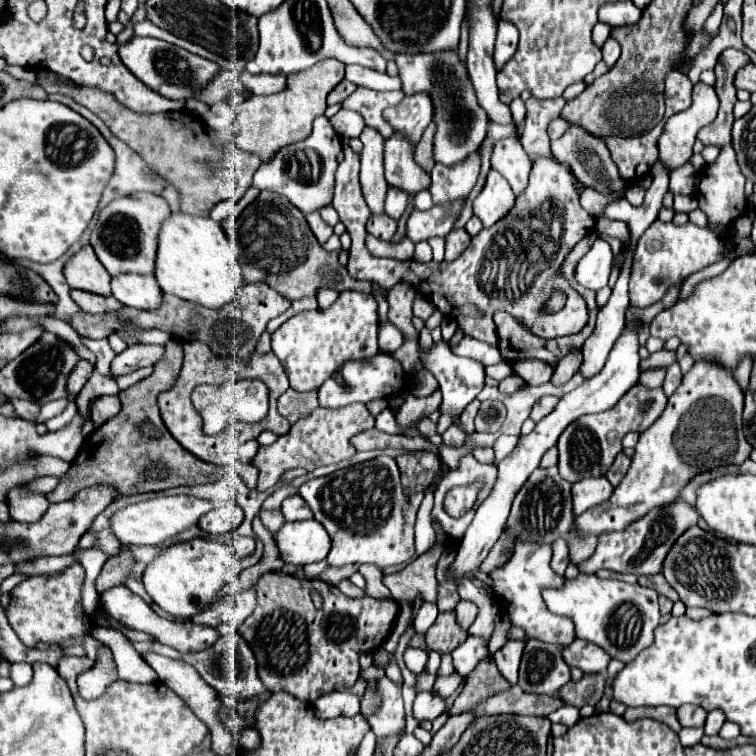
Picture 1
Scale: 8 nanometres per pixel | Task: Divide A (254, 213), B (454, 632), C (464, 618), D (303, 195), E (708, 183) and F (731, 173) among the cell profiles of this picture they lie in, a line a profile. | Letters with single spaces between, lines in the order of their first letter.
A
B
C
D
E F

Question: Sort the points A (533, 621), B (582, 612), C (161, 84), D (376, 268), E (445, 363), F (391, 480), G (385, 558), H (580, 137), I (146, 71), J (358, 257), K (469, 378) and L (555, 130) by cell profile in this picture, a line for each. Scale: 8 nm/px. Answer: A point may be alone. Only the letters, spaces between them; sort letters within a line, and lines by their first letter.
A
B
C I
D J
E K
F G
H
L

